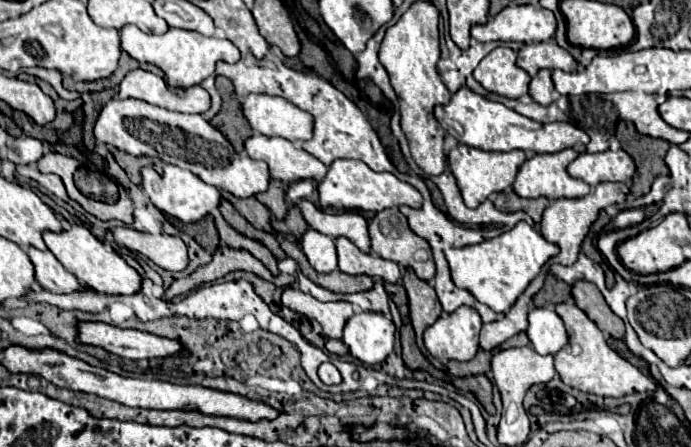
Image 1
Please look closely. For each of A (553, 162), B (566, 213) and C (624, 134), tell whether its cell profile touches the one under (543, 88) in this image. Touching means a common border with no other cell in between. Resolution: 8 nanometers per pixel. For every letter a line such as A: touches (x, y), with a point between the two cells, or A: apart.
A: apart
B: apart
C: apart

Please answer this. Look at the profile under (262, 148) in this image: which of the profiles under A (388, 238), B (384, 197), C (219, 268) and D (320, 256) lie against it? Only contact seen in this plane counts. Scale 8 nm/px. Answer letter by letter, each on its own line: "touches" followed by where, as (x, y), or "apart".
A: apart
B: touches (324, 176)
C: apart
D: apart

